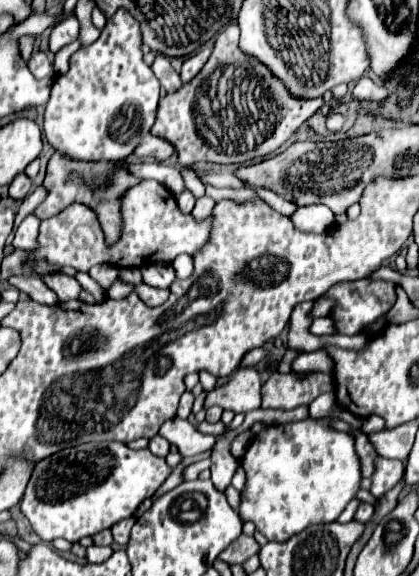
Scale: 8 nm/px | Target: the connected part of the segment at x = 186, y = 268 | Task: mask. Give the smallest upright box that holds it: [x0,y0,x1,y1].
[171,254,193,280]

